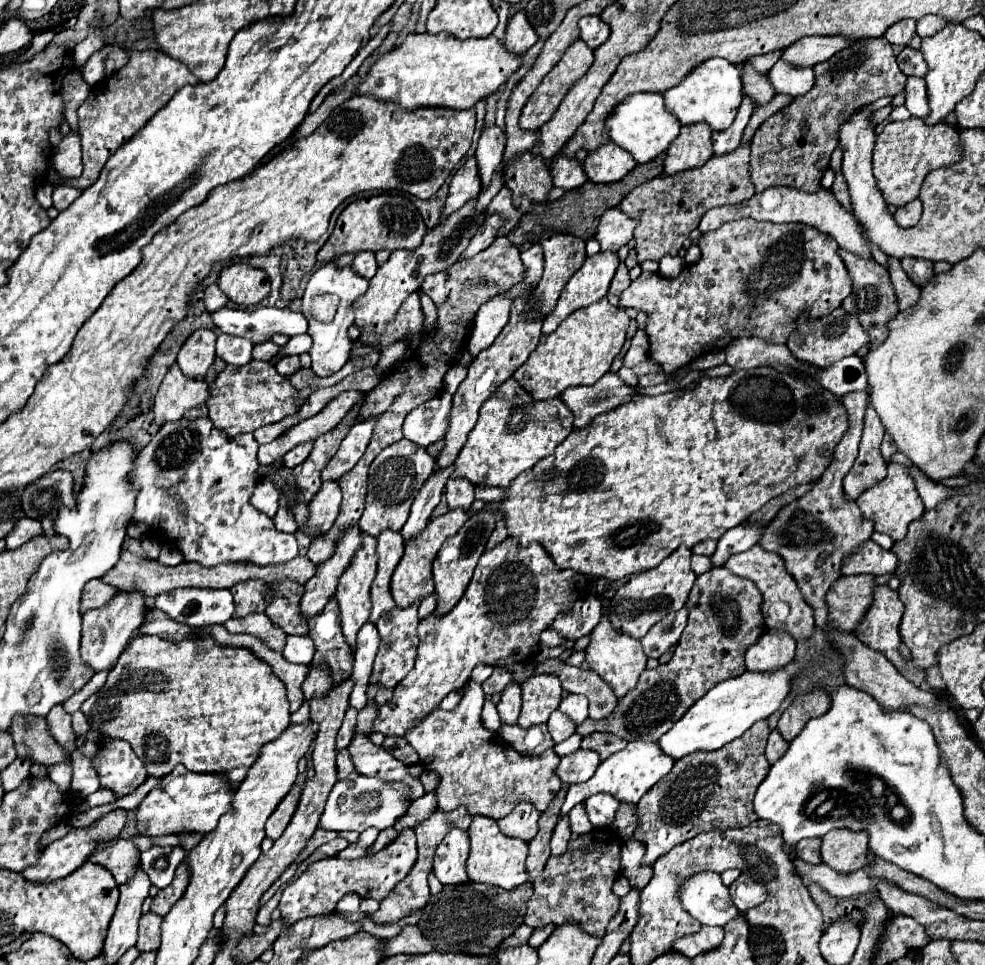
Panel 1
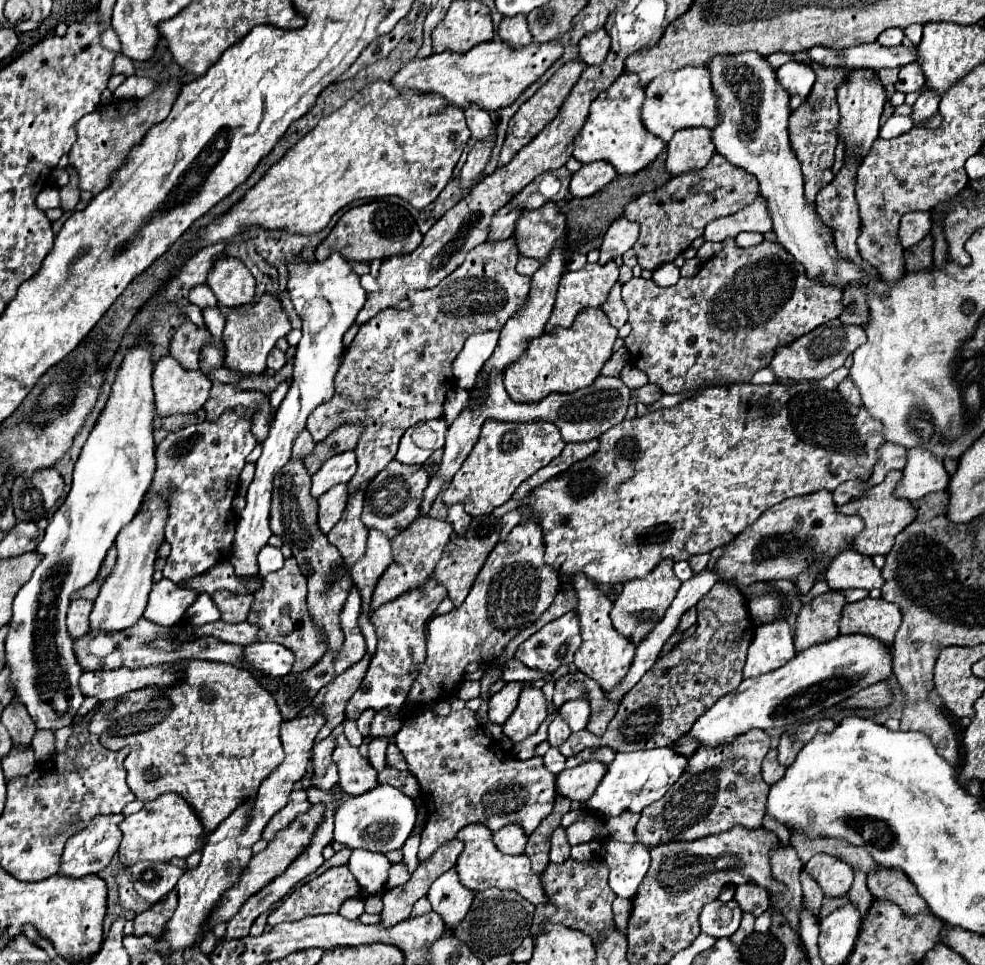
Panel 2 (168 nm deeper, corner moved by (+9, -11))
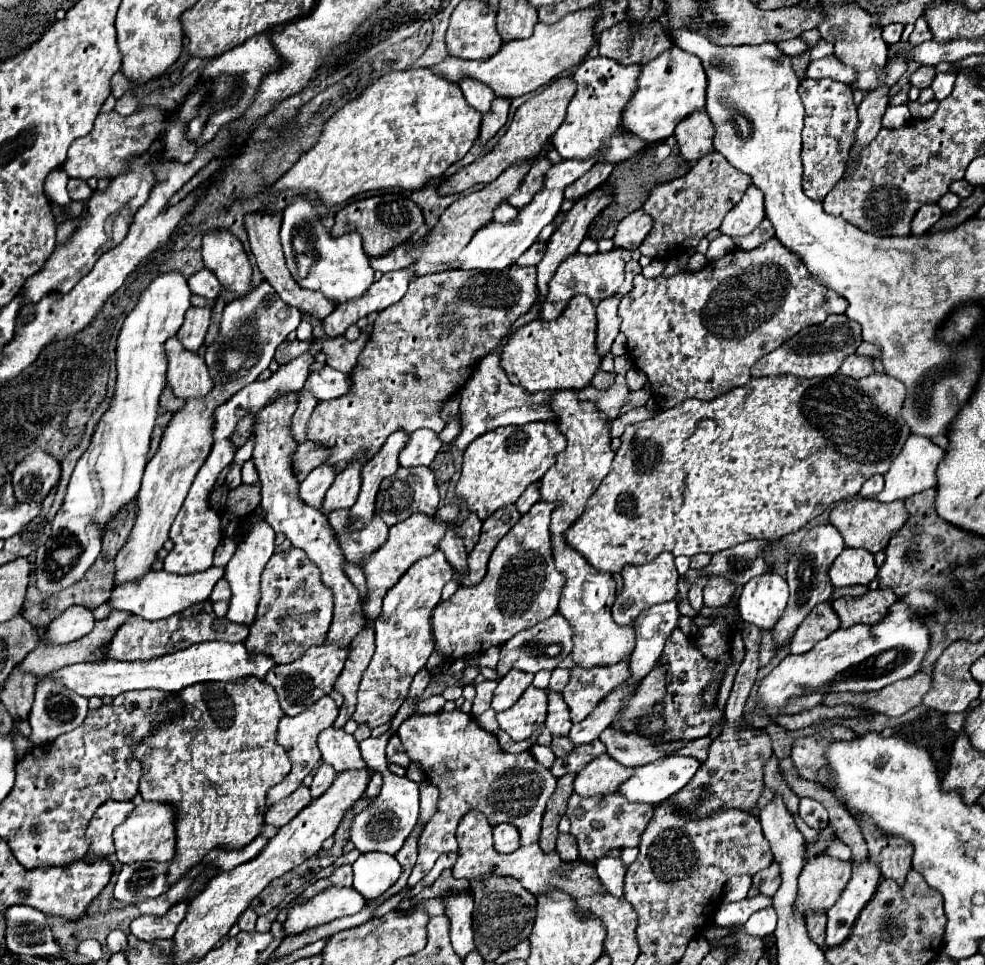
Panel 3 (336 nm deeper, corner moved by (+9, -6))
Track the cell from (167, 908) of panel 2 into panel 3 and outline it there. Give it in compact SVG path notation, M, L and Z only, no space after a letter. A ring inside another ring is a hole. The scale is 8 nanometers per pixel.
M187 902L175 904L165 916L139 916L131 922L131 934L139 940L157 940L157 938L173 938L177 926L185 918Z

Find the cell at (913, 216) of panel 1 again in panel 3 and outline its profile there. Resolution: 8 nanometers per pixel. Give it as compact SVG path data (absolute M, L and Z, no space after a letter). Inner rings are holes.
M925 204L921 206L921 210L917 210L913 222L911 222L911 234L919 236L919 234L925 234L939 218L943 216L941 208L937 204Z

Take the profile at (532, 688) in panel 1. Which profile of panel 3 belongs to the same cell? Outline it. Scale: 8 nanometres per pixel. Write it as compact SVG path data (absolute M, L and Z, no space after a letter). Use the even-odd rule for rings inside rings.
M529 686L523 696L509 708L497 714L501 730L513 740L527 740L547 718L547 692Z

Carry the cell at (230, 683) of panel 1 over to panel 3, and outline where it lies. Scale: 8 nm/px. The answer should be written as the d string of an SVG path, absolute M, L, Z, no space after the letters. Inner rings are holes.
M259 678L241 682L201 682L189 686L177 694L177 700L185 702L185 716L159 714L159 726L147 740L133 746L135 758L143 764L139 792L143 800L163 802L175 808L177 824L177 850L167 872L167 882L175 884L193 866L197 866L213 848L239 850L251 844L265 826L267 792L279 784L291 770L289 756L283 746L277 744L277 724L285 716L277 692Z

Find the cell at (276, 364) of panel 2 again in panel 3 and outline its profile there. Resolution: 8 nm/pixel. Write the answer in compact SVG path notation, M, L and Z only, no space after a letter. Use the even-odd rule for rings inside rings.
M285 340L285 342L277 348L275 360L277 360L279 364L287 364L287 362L291 362L291 360L295 358L297 352L305 352L307 348L309 348L307 342L301 342L301 340L293 340L293 342L289 342L289 340Z

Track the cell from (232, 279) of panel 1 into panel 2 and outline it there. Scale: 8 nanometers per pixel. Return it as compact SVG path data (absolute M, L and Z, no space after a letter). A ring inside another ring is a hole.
M219 259L209 271L207 285L215 293L219 305L241 307L251 303L255 295L255 277L239 259Z

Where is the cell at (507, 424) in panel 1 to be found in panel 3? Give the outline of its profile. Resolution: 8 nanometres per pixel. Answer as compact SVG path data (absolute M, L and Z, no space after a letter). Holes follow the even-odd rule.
M529 422L523 426L501 426L497 430L475 438L463 456L463 472L457 482L457 496L481 520L487 520L503 506L515 504L525 488L543 478L555 464L557 454L565 450L565 436L557 430L555 422Z

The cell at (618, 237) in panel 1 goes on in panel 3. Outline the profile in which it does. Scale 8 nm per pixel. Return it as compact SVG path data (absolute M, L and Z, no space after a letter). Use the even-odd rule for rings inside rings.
M635 210L627 218L621 220L617 234L615 234L615 248L625 248L625 250L637 250L639 244L647 238L647 234L653 228L653 218L645 214L643 210Z

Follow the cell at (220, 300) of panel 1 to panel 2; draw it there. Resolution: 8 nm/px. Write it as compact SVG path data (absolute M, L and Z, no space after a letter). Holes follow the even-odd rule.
M197 285L191 289L189 293L189 301L193 305L197 305L199 309L207 309L207 307L217 307L217 299L213 295L213 291L207 285Z

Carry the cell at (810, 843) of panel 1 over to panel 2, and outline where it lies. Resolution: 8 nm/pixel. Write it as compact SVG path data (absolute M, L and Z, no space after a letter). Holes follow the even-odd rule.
M801 869L799 881L801 881L801 887L803 887L803 897L805 897L807 907L817 915L819 907L821 907L821 899L823 899L821 887L817 885L817 881L813 877L809 877L809 873L805 869Z

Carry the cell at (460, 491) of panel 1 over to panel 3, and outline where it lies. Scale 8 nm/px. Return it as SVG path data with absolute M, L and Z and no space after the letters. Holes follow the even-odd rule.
M469 514L469 518L467 518L463 524L457 526L459 534L461 534L463 540L465 540L465 548L467 548L467 552L471 552L473 546L479 542L481 524L483 524L483 522L477 518L477 514Z

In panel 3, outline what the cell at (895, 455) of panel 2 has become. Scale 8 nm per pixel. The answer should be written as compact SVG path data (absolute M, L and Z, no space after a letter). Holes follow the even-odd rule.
M871 476L865 484L863 484L863 488L861 488L861 496L873 496L873 494L877 494L877 492L881 492L883 490L883 476Z

